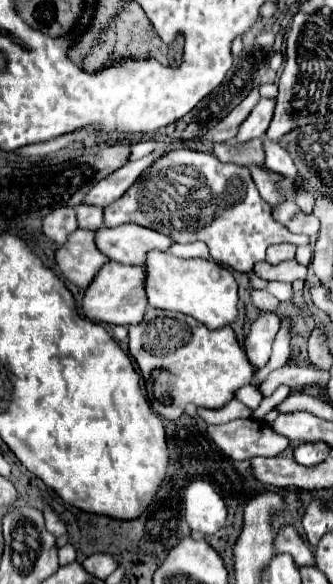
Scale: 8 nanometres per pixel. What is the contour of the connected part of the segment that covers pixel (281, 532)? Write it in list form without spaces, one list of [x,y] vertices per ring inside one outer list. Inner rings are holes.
[[[284,525],[276,531],[274,547],[276,547],[278,553],[290,553],[298,567],[314,565],[314,555],[310,551],[310,547],[300,539],[294,525]]]

